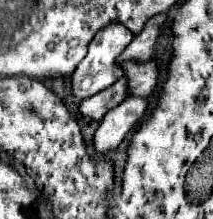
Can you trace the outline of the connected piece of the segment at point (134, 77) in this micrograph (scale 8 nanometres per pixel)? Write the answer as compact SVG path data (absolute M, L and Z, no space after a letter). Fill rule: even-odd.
M122 63L124 77L128 79L128 91L130 97L148 97L158 83L158 67L156 63Z

